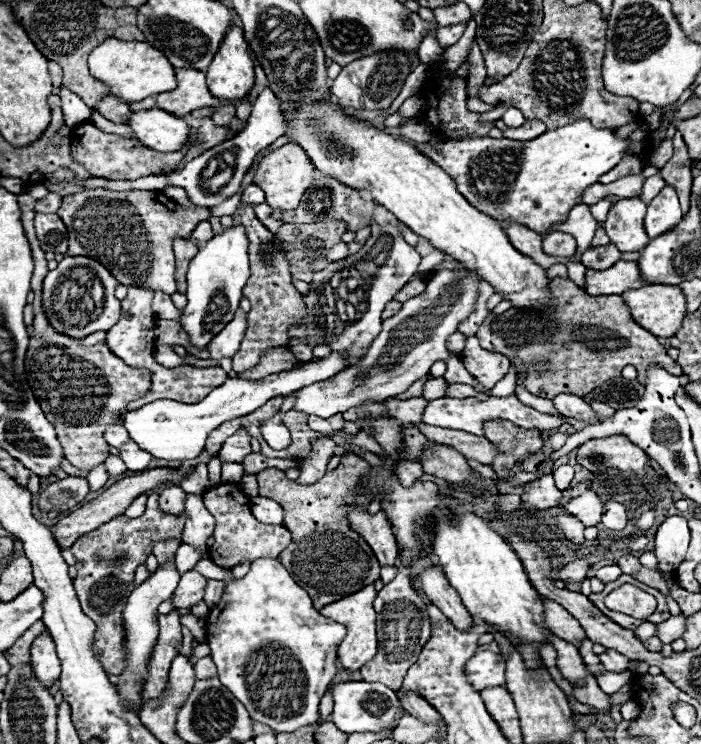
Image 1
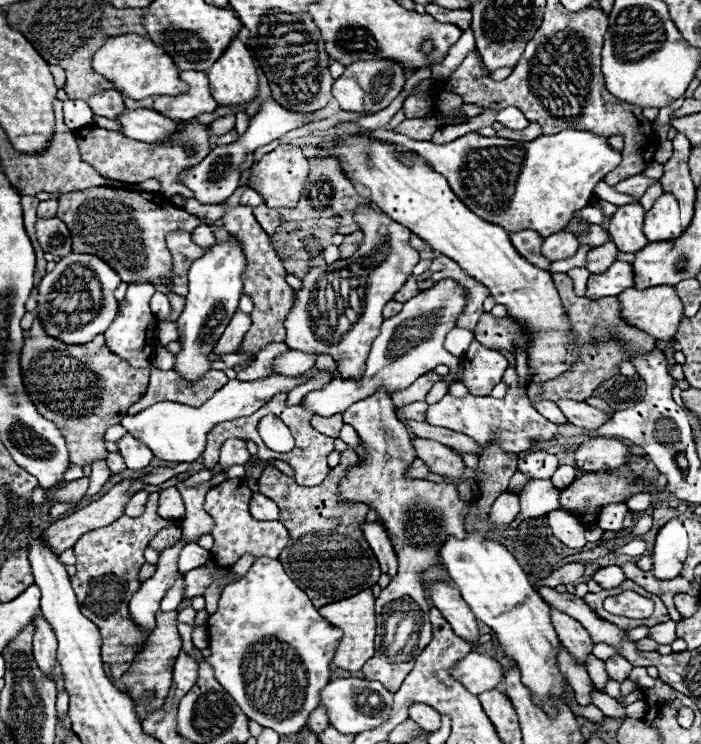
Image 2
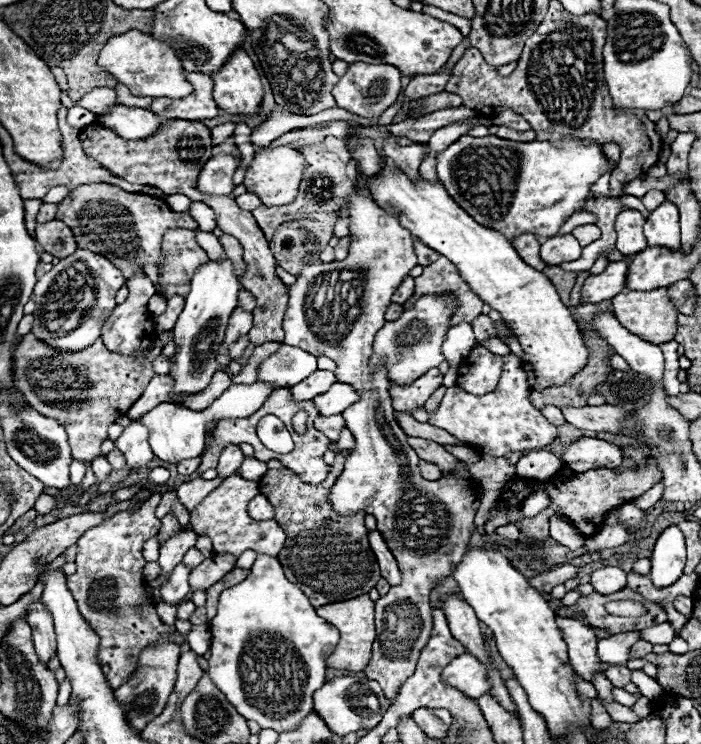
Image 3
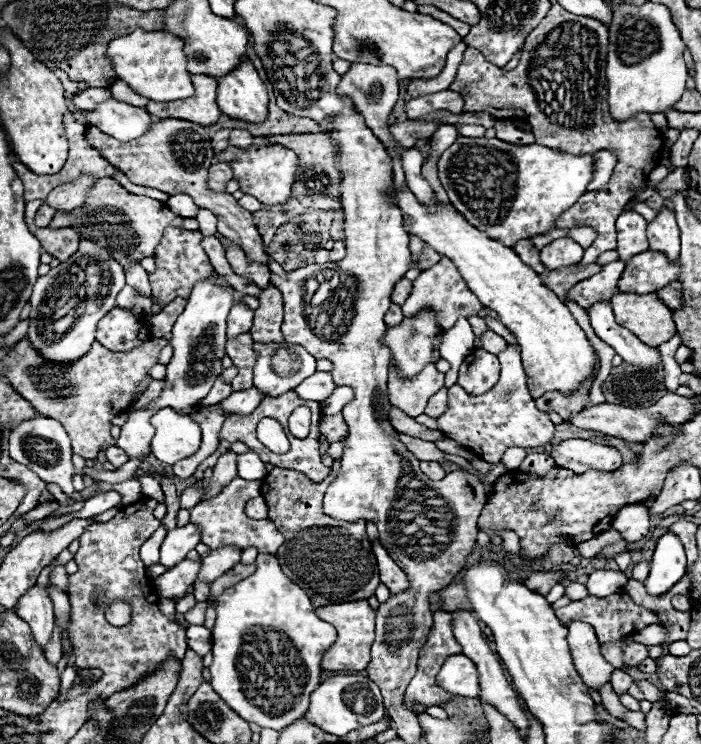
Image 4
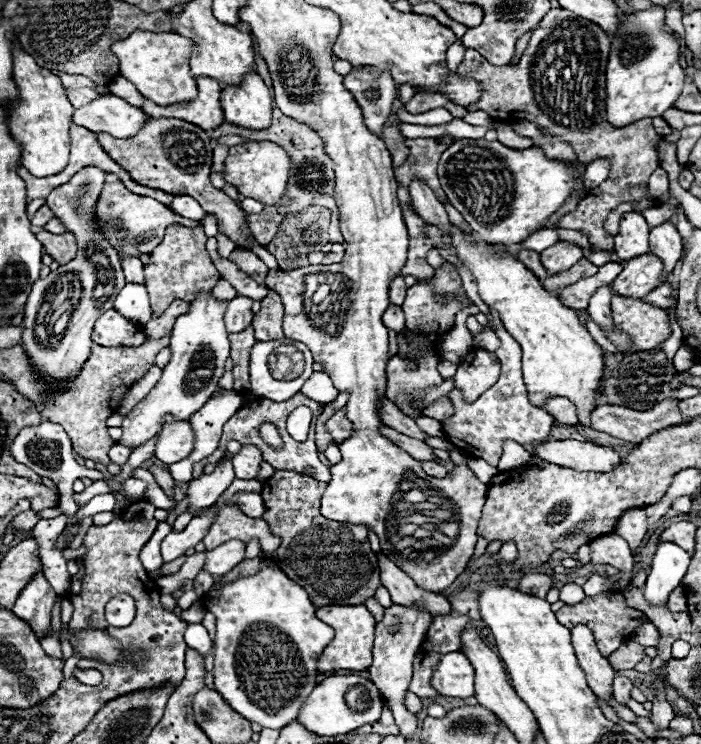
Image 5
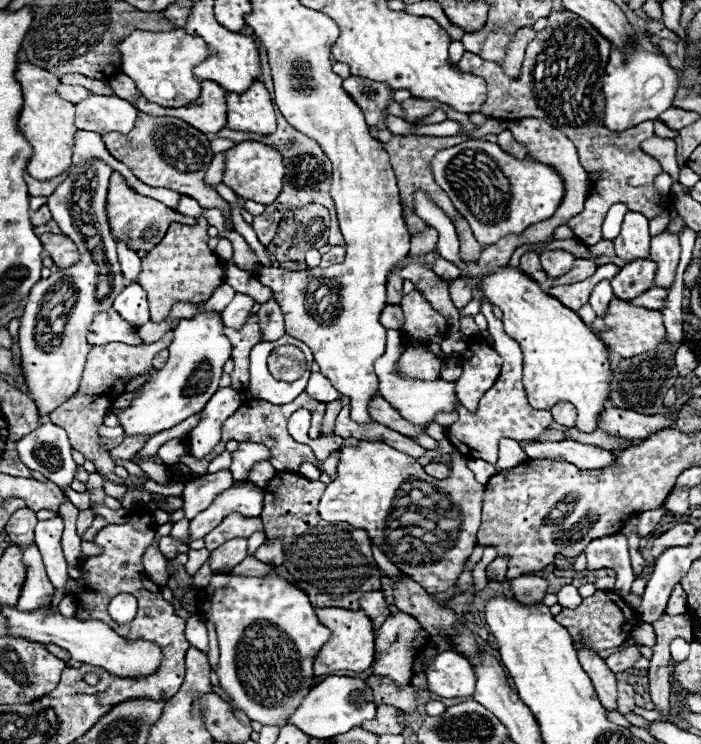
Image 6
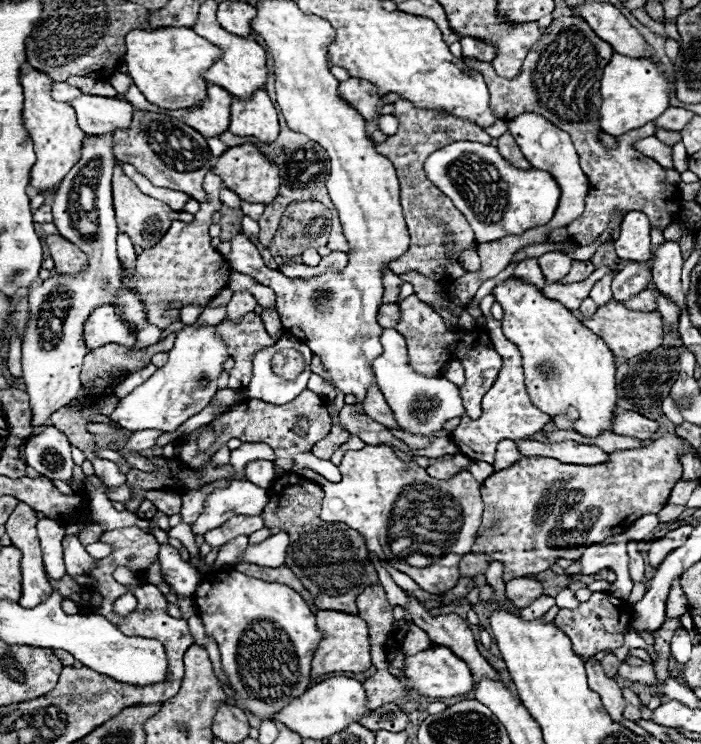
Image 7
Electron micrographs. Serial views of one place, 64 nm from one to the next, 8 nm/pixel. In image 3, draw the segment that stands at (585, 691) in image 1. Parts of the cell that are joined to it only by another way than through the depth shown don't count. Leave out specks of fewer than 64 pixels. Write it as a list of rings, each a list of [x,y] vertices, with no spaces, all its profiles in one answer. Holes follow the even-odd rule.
[[[598,698],[600,700],[600,704],[606,708],[606,712],[610,714],[610,718],[614,720],[614,722],[628,722],[628,724],[634,724],[634,722],[638,722],[640,718],[638,716],[634,716],[634,712],[630,710],[630,708],[626,708],[626,706],[622,706],[622,704],[618,704],[618,702],[604,702],[602,698]]]

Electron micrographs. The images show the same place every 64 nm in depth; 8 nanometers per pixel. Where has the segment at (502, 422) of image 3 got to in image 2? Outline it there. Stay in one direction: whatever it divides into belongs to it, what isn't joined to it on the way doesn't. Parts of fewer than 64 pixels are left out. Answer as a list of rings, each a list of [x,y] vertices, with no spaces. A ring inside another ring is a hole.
[[[514,364],[508,366],[508,370],[504,372],[502,378],[508,384],[508,394],[502,400],[496,400],[492,396],[464,396],[464,398],[454,398],[450,394],[446,394],[440,402],[428,406],[426,412],[426,422],[432,426],[440,426],[440,428],[448,428],[454,432],[462,432],[472,436],[476,442],[480,442],[482,446],[492,446],[492,432],[498,432],[498,446],[502,446],[502,450],[506,452],[522,452],[530,448],[530,440],[542,442],[542,440],[550,440],[556,436],[558,424],[546,420],[542,414],[538,414],[528,400],[522,398],[522,392],[518,388],[518,376],[516,376],[516,368]]]

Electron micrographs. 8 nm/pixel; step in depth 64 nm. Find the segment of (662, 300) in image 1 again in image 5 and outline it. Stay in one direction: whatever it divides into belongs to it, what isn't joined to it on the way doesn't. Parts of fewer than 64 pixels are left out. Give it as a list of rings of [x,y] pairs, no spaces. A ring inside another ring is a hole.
[[[614,294],[614,298],[612,298],[612,316],[614,316],[616,328],[620,328],[622,332],[626,332],[634,340],[636,350],[654,350],[672,332],[670,330],[670,318],[668,318],[666,310],[650,306],[648,302],[642,302],[640,298],[628,298],[628,296]]]

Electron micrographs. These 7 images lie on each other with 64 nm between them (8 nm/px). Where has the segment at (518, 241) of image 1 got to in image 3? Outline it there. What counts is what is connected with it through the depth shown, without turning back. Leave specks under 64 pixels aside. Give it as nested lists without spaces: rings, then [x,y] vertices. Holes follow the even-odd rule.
[[[520,234],[512,240],[512,244],[518,250],[518,254],[524,258],[524,262],[534,266],[536,270],[546,268],[546,264],[540,260],[540,242],[534,234]]]

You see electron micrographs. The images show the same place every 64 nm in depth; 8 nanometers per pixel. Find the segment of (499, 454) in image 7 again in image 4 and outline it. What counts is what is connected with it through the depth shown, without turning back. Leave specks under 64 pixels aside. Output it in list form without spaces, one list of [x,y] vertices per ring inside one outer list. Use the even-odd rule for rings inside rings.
[[[508,448],[504,452],[504,456],[502,456],[502,462],[512,470],[512,468],[518,468],[524,458],[526,458],[526,450],[524,448]]]

